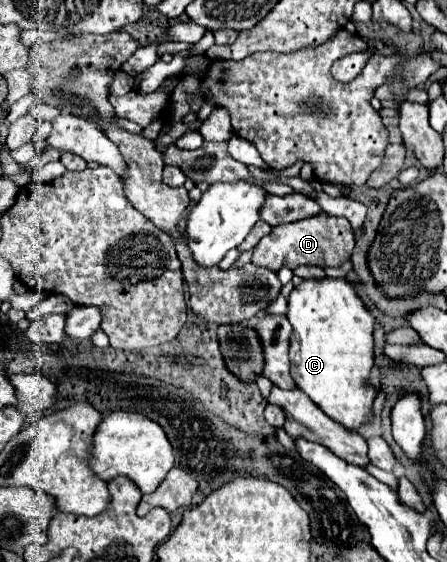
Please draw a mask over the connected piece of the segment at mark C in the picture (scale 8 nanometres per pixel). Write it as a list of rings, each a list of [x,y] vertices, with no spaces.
[[[305,279],[291,291],[287,303],[287,319],[293,325],[289,359],[295,385],[347,431],[359,431],[375,419],[373,401],[379,393],[379,387],[369,383],[375,367],[375,317],[349,279]]]

